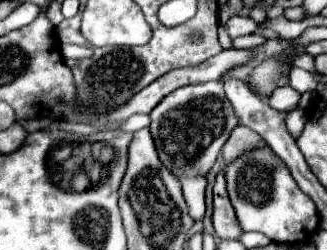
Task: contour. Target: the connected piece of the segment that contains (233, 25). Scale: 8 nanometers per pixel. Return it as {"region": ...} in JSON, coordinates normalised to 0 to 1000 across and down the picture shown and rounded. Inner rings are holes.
{"region":[[[719,64],[694,96],[694,120],[700,120],[706,152],[774,136],[774,128],[786,128],[786,112],[792,112],[792,96],[780,80],[768,80],[768,72],[749,72],[749,64]]]}

